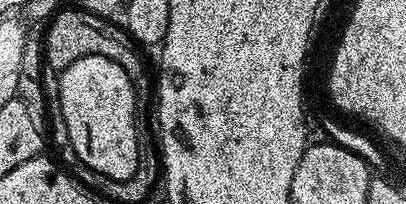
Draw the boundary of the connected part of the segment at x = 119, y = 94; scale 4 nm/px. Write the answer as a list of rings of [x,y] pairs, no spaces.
[[[80,53],[60,75],[60,115],[70,133],[77,160],[91,171],[104,175],[105,180],[121,183],[138,169],[140,150],[136,136],[138,100],[128,71],[106,55]]]

